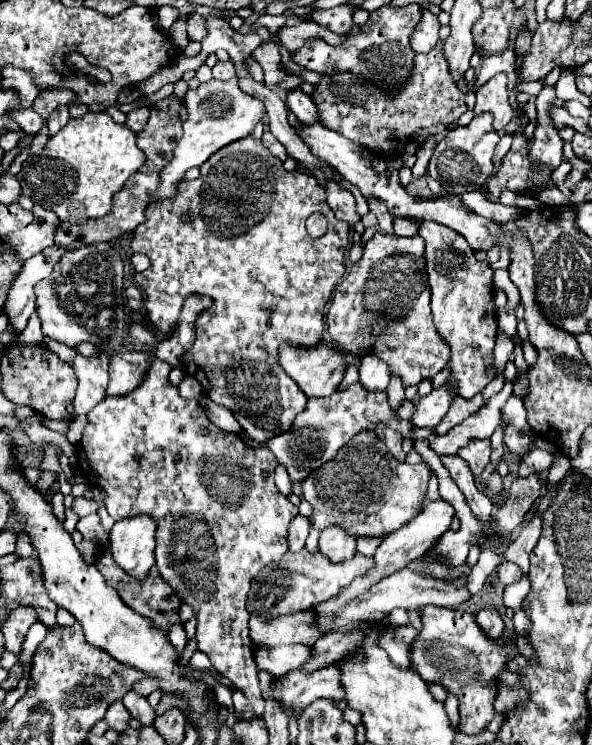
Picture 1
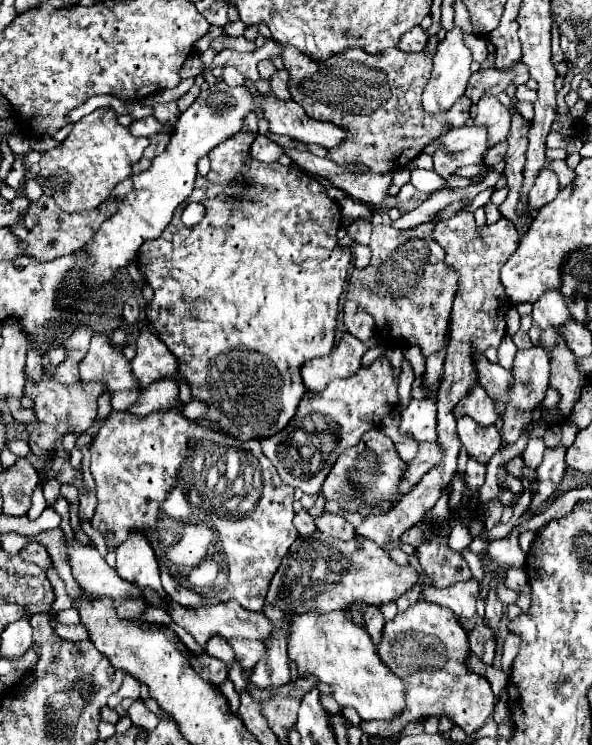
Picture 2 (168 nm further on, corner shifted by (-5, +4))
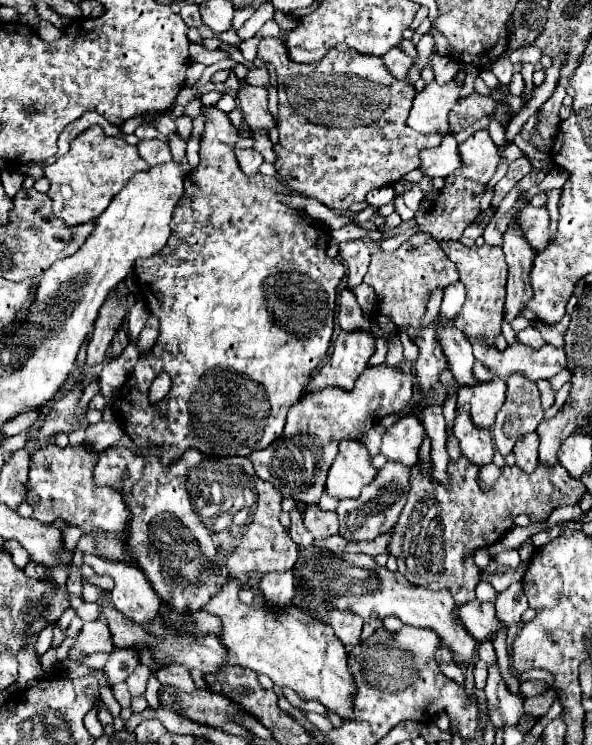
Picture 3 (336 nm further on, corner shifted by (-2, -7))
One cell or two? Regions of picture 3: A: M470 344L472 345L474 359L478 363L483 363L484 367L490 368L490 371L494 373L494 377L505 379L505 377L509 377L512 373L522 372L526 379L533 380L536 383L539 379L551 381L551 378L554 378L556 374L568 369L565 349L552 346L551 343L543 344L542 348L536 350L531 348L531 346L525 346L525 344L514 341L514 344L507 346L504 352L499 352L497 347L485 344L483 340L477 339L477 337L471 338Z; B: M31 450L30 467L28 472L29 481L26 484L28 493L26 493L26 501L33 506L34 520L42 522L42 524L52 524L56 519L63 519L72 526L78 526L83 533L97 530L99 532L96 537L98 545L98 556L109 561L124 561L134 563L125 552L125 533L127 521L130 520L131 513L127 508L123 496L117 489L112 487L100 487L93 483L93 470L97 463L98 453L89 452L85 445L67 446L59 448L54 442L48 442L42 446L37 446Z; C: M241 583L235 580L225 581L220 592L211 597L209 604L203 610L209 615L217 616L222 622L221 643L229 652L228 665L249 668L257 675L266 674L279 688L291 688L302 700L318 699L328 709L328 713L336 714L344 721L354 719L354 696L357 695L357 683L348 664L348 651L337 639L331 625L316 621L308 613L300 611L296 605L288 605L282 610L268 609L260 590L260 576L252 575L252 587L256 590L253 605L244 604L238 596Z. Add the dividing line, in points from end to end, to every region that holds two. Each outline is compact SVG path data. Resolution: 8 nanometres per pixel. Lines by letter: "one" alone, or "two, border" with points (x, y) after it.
A: one
B: one
C: one

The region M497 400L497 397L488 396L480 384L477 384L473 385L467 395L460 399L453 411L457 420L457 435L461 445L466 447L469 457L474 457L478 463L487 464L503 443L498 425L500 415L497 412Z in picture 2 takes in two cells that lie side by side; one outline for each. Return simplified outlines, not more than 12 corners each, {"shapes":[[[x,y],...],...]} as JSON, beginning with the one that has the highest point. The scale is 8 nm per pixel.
{"shapes":[[[473,385],[456,404],[456,420],[498,424],[497,397]],[[457,420],[469,457],[487,464],[503,443],[498,424]]]}

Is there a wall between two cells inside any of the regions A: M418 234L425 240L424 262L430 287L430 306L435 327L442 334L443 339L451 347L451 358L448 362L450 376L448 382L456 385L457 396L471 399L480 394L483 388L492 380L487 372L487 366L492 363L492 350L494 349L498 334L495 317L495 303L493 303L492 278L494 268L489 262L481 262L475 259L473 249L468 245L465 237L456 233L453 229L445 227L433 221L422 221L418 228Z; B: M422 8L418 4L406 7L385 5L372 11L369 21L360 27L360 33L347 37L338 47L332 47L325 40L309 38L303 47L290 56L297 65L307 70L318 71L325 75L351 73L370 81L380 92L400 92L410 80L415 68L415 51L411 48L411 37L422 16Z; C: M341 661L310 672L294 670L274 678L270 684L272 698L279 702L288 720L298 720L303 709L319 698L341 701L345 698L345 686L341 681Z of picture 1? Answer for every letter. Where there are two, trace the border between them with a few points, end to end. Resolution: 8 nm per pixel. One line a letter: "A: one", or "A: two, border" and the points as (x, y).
A: one
B: one
C: one

